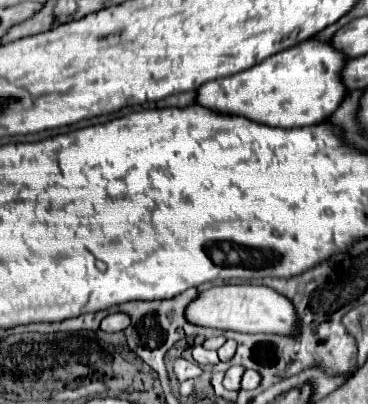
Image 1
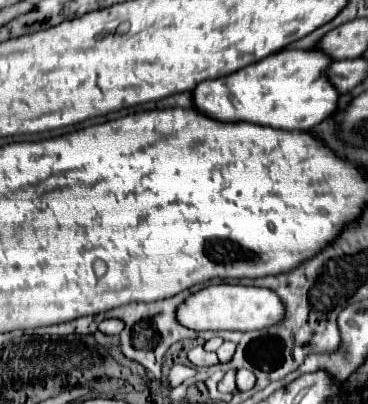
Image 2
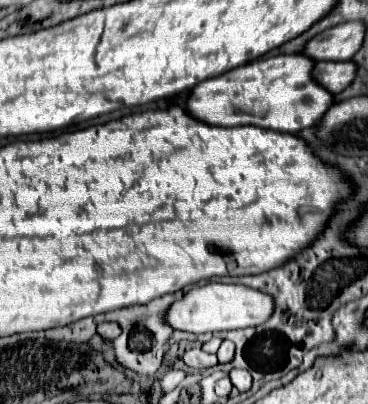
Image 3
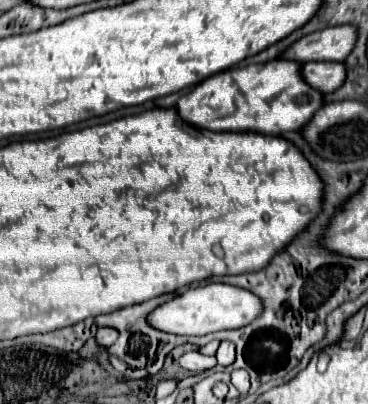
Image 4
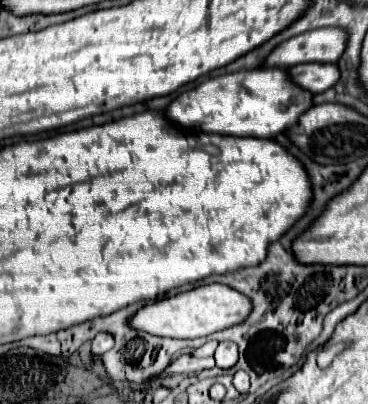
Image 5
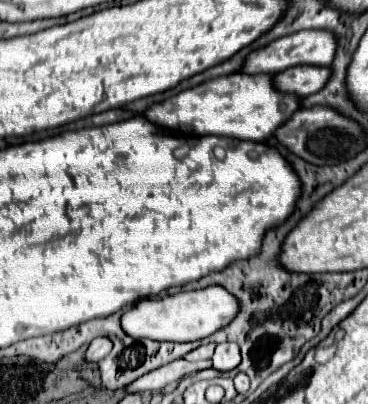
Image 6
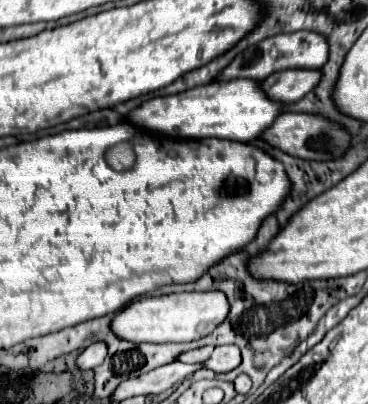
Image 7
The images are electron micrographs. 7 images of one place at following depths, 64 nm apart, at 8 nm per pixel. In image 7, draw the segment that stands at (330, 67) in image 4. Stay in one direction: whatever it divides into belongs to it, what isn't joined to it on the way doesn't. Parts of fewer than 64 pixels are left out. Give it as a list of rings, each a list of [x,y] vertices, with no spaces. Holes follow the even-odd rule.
[[[294,68],[288,72],[276,72],[262,80],[262,88],[266,90],[268,98],[280,100],[286,104],[298,102],[304,98],[316,84],[320,82],[320,70],[304,70],[304,68]]]

